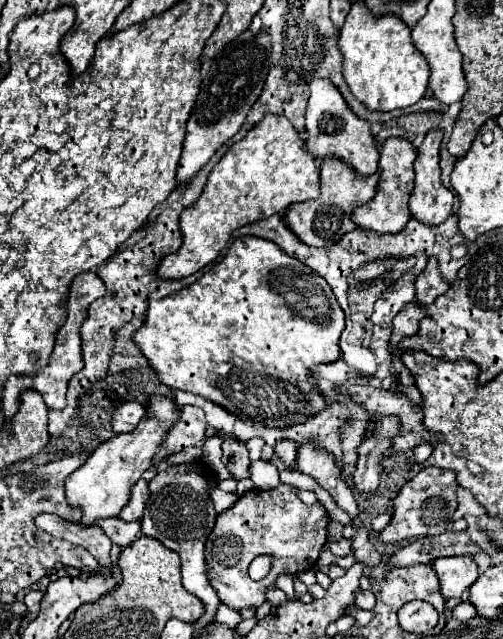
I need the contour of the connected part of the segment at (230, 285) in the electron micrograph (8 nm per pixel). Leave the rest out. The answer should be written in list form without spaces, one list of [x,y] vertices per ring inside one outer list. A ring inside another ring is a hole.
[[[243,236],[243,238],[237,238],[237,240],[235,240],[235,242],[233,242],[233,244],[231,244],[231,248],[229,248],[229,252],[227,252],[227,256],[225,256],[225,258],[223,258],[223,260],[221,260],[221,262],[219,262],[219,264],[215,264],[215,266],[213,266],[213,268],[211,268],[211,270],[207,270],[207,272],[205,272],[205,274],[203,274],[203,276],[201,276],[201,280],[197,280],[197,282],[195,282],[195,284],[191,284],[191,286],[187,286],[187,288],[183,288],[183,290],[179,290],[179,292],[175,292],[175,294],[171,294],[171,296],[165,296],[165,298],[161,298],[161,300],[153,300],[153,302],[149,302],[149,308],[147,308],[147,314],[145,314],[145,322],[143,322],[143,326],[141,326],[141,328],[139,328],[139,330],[135,330],[135,334],[133,334],[133,342],[135,342],[135,344],[137,344],[137,346],[139,346],[139,350],[141,350],[141,352],[143,352],[143,356],[145,356],[145,358],[147,358],[147,360],[149,360],[149,366],[153,366],[153,370],[155,370],[155,374],[157,374],[157,378],[159,378],[159,380],[161,380],[161,382],[163,382],[163,384],[165,384],[165,386],[169,386],[169,388],[177,388],[177,390],[183,390],[183,392],[191,392],[191,394],[197,394],[197,396],[203,396],[203,398],[207,398],[207,400],[211,400],[211,402],[217,402],[217,404],[221,404],[221,406],[223,406],[223,408],[225,408],[225,410],[229,410],[229,412],[233,412],[233,414],[235,414],[235,416],[239,416],[239,418],[241,418],[241,420],[253,420],[253,422],[255,422],[255,424],[259,424],[259,426],[267,426],[267,428],[287,428],[287,426],[293,426],[293,424],[299,424],[299,422],[305,422],[305,420],[307,420],[307,418],[309,418],[309,416],[313,416],[313,414],[315,414],[315,412],[321,412],[321,410],[325,410],[325,408],[327,408],[327,404],[325,404],[325,402],[323,402],[323,398],[321,398],[321,394],[319,394],[319,392],[317,392],[317,390],[315,390],[315,386],[313,386],[313,384],[311,384],[311,382],[309,382],[309,378],[311,378],[311,366],[317,366],[317,364],[325,364],[325,362],[335,362],[335,360],[339,360],[339,358],[341,358],[341,350],[339,350],[339,344],[337,344],[337,342],[339,342],[339,336],[341,336],[341,332],[343,332],[343,328],[345,328],[345,314],[343,314],[343,310],[341,310],[341,308],[339,308],[339,304],[337,304],[337,300],[335,300],[335,296],[333,296],[333,292],[331,292],[331,288],[329,288],[329,284],[327,284],[327,282],[325,282],[325,280],[323,280],[323,278],[321,278],[321,276],[319,276],[319,274],[317,274],[317,272],[315,272],[315,270],[311,270],[311,268],[309,268],[309,266],[305,266],[305,264],[303,264],[303,262],[299,262],[299,260],[297,260],[297,258],[293,258],[293,256],[289,256],[289,254],[285,254],[285,252],[283,252],[283,250],[281,250],[281,248],[279,248],[279,246],[277,246],[277,244],[275,244],[275,242],[271,242],[271,240],[265,240],[265,238],[257,238],[257,236]],[[275,402],[277,402],[277,406],[279,406],[279,408],[275,408],[275,410],[273,410],[273,412],[275,412],[275,416],[269,416],[269,412],[271,412],[271,408],[269,408],[269,406],[271,406],[271,404],[275,404]],[[257,408],[259,408],[259,410],[257,410]],[[265,408],[267,408],[267,410],[269,410],[269,412],[267,412],[267,416],[265,416],[265,414],[261,414],[261,412],[265,412]],[[257,412],[259,412],[259,414],[261,414],[261,416],[263,416],[263,420],[255,420],[255,414],[257,414]]]

